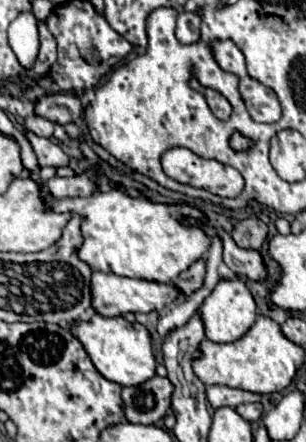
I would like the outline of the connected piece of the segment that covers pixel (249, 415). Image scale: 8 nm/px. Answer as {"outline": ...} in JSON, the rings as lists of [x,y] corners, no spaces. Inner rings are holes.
{"outline":[[[245,403],[245,405],[239,405],[235,411],[237,411],[245,421],[253,423],[253,421],[259,421],[259,419],[261,419],[263,407],[261,407],[261,403]]]}

